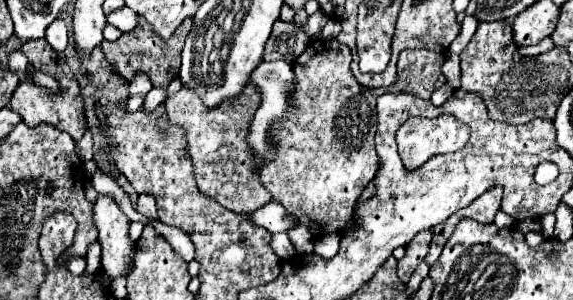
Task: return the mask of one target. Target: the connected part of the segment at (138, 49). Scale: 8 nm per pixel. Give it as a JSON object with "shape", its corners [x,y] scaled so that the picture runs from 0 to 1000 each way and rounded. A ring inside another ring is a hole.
{"shape":[[[250,53],[243,60],[243,80],[239,80],[239,107],[222,107],[215,113],[208,133],[199,140],[180,133],[176,160],[182,180],[187,180],[187,200],[201,220],[201,233],[218,260],[218,267],[232,267],[236,240],[253,240],[267,287],[295,287],[305,260],[309,260],[309,240],[312,240],[312,220],[316,220],[316,167],[319,167],[319,140],[333,100],[333,80],[337,67],[326,60],[319,67],[319,80],[312,87],[312,133],[298,127],[295,140],[284,140],[271,100],[264,100],[264,80],[257,67],[250,67]]]}

